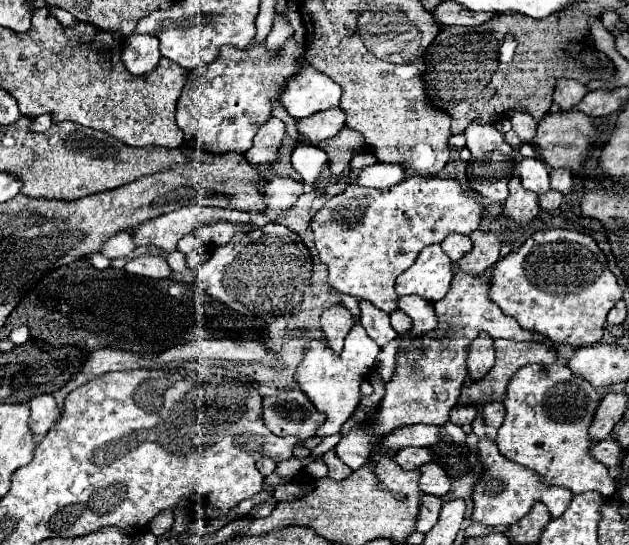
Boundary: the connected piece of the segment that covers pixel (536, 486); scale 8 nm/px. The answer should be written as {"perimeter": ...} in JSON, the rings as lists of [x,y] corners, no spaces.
{"perimeter":[[[488,435],[478,437],[478,457],[484,465],[484,471],[472,491],[472,501],[474,501],[472,521],[476,521],[476,523],[490,525],[490,527],[512,525],[512,523],[520,521],[536,501],[542,501],[548,507],[550,515],[556,519],[566,511],[566,507],[572,501],[572,493],[568,489],[546,487],[540,481],[540,477],[536,477],[536,473],[530,473],[530,469],[524,469],[522,465],[512,463],[506,457],[502,457],[494,439],[490,439]]]}

